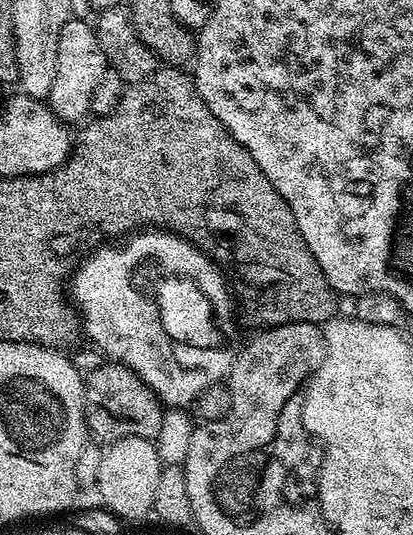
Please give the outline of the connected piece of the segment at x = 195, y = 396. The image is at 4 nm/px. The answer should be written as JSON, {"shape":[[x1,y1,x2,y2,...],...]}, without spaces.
{"shape":[[132,233,118,244,103,244,92,249,70,275,69,298,81,315,82,333,104,354,104,359,131,369,164,407,187,408,190,402,191,405,198,403,199,397,210,386,220,385,230,375,233,354,230,349,225,354,211,354,211,350,183,350,183,346,171,346,171,342,159,334,159,322,155,322,155,314,151,314,151,310,139,310,139,298,135,298,135,290,131,290,131,278,127,278,127,270,135,266,135,262,131,262,131,254,147,254,151,246,155,246,155,238,138,238]]}

